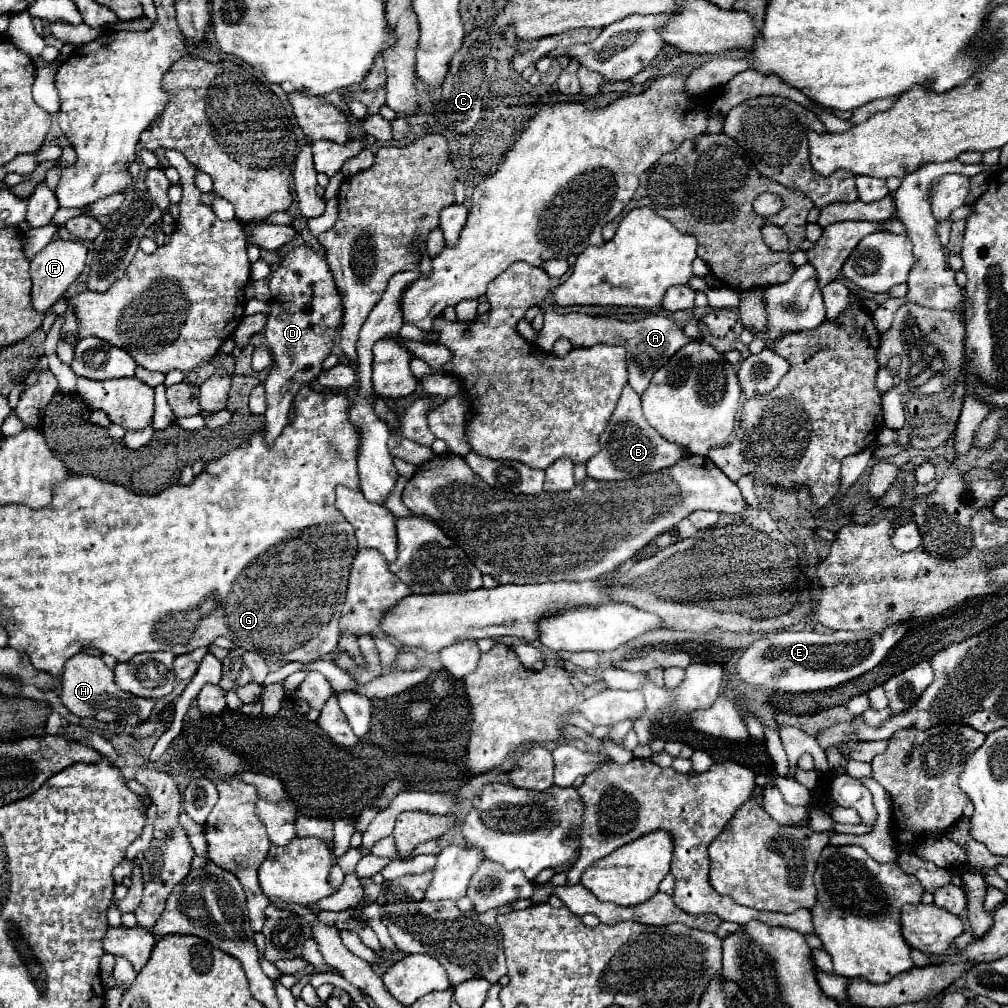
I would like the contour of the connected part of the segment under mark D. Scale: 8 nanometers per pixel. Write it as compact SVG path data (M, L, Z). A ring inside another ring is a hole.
M305 244L287 252L283 262L271 272L269 290L271 314L265 326L265 340L273 354L273 368L265 382L265 430L267 442L273 444L287 424L289 408L297 390L313 382L323 370L323 360L331 354L337 328L343 320L343 304L325 256Z

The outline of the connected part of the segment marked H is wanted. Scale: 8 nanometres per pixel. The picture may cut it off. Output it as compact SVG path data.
M79 652L67 660L63 668L61 700L73 714L81 718L97 718L103 722L125 720L131 726L145 722L151 716L151 710L155 706L155 700L149 700L149 698L145 700L145 698L137 698L133 694L123 692L115 684L111 668L107 668L99 656L91 656L87 652Z

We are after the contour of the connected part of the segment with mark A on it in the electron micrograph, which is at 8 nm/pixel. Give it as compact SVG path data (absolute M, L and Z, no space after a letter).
M549 312L545 316L545 324L543 330L539 332L537 338L537 346L543 352L551 352L555 340L563 336L567 338L573 348L591 348L595 344L613 344L613 346L623 346L627 350L627 364L629 364L629 386L637 392L643 394L653 378L653 374L667 364L669 356L675 354L677 348L685 346L687 342L691 342L691 338L687 338L681 330L679 324L675 324L671 318L661 316L661 314L653 314L647 316L639 322L621 322L615 318L603 318L603 316L587 316L587 314L579 314L579 312L569 312L569 314L559 314L559 312Z

